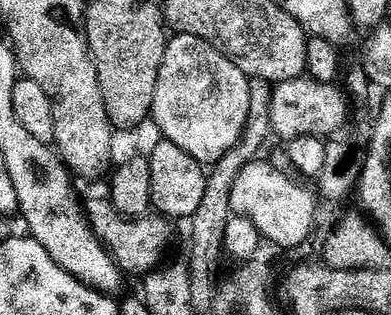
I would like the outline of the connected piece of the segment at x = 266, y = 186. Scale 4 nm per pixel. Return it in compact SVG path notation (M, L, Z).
M264 161L245 165L235 181L231 193L231 209L236 216L252 220L262 238L279 247L299 247L311 235L311 222L315 211L307 203L299 203L299 187L291 183L287 175L282 175L275 167Z

